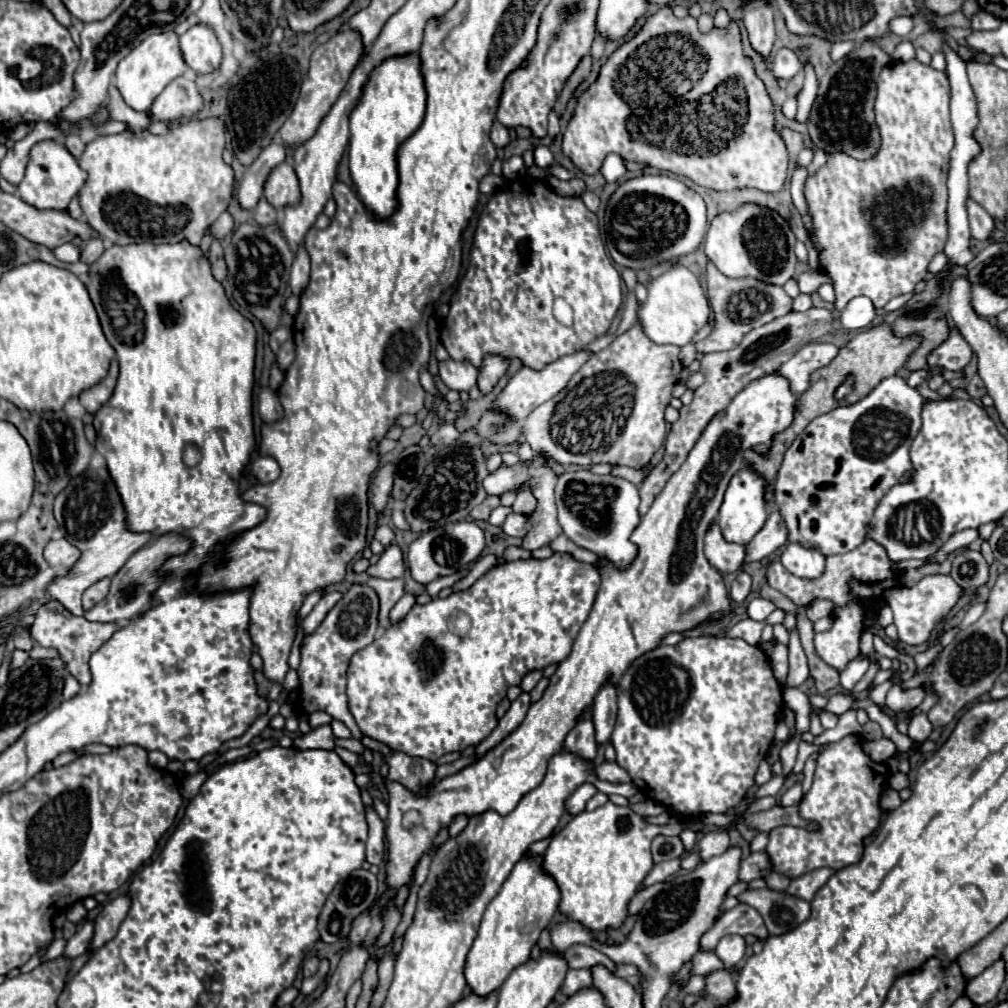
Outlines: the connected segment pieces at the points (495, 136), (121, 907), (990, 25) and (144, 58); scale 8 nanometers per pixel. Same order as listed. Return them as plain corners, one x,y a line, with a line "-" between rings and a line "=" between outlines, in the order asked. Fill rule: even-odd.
494,120
492,130
490,130
490,140
494,142
494,146
496,146
496,148
504,148
504,146
510,142
508,128
506,128
506,126
502,126
498,120
=
120,894
104,906
104,910
98,914
96,924
94,924
94,938
90,942
90,946
94,950
98,950
102,944
106,944
108,940
114,938
114,934
118,932
118,926
126,918
128,910
130,910
130,896
128,894
=
980,10
974,18
972,18
972,30
996,30
1000,26
1000,18
996,18
990,12
=
168,30
162,34
152,34
150,38
144,38
122,62
116,70
116,88
120,90
124,102
132,106
134,110
148,112
154,98
164,90
166,84
170,84
174,78
182,76
186,72
182,50
178,46
178,34

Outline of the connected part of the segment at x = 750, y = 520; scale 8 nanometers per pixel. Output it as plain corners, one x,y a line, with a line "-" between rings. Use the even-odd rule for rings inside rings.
744,466
738,470
738,474
734,474
734,478
730,480
730,484
724,492
724,502
722,502
718,518
716,518
724,538
728,542
746,544
764,526
764,522
768,518
764,494
766,494
766,478
762,474
758,474
752,466

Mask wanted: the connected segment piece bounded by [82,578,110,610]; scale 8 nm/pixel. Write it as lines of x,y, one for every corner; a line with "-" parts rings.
102,578
102,580
94,582
92,586
88,586
86,592
84,592
84,598
82,598
84,610
88,610
94,604
98,604
100,600
104,600
106,594
108,594
108,588
110,588
110,578

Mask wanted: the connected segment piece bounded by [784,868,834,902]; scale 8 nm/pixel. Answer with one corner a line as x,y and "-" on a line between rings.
818,868
818,870
812,870
800,878
794,878
788,888
784,890
784,894
788,896
796,896
796,898
802,898
802,900
812,900
816,890
828,882
828,878
834,874
834,870
830,868

